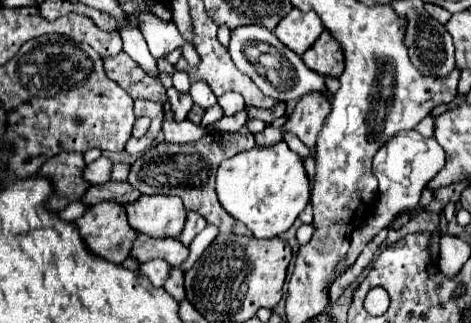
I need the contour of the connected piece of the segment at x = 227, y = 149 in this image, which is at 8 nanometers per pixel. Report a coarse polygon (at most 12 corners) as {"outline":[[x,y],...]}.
{"outline":[[207,133],[189,145],[157,143],[127,181],[143,195],[177,195],[223,233],[215,173],[255,147],[253,133]]}

